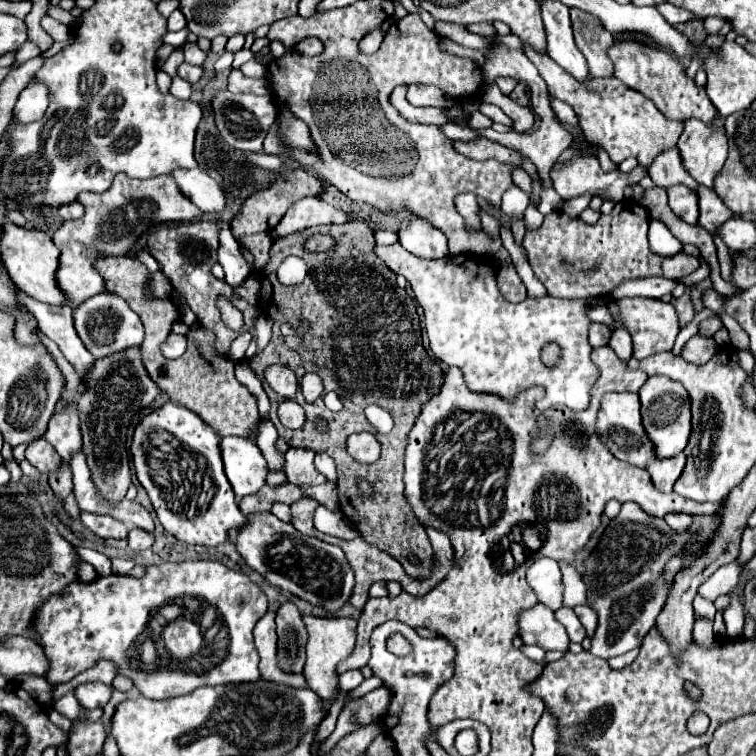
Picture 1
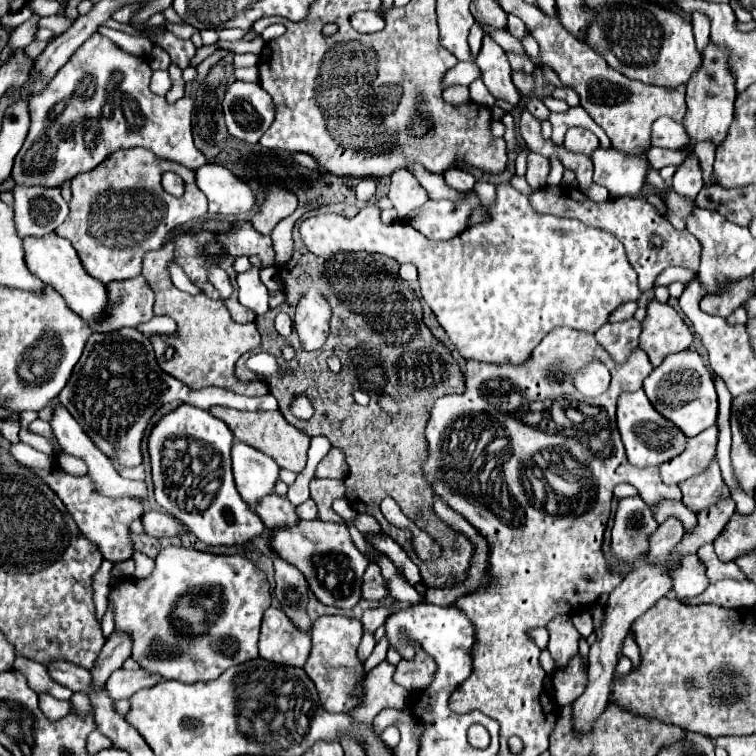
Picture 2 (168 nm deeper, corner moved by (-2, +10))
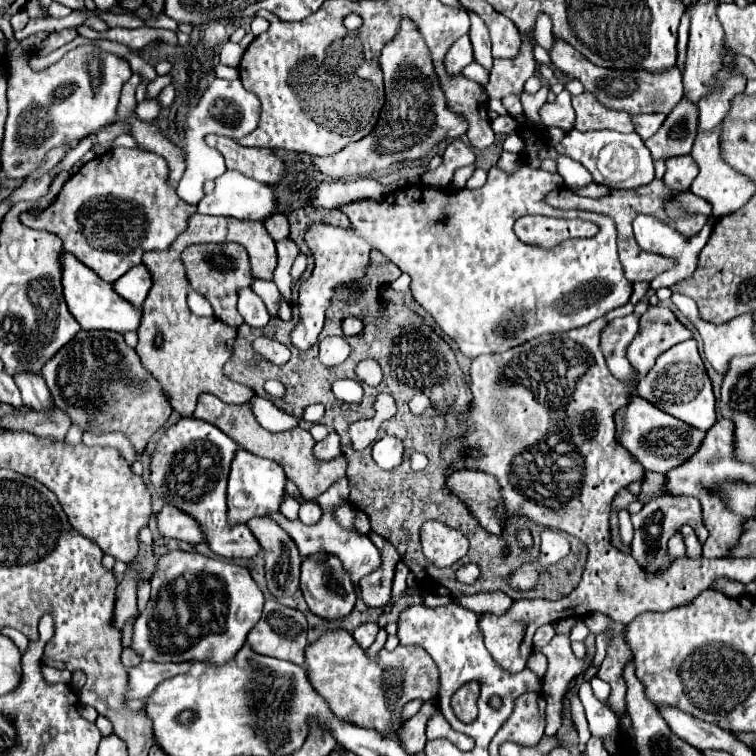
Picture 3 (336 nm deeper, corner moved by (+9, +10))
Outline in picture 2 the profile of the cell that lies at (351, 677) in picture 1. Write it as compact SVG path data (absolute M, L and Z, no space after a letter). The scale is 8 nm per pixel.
M367 633L363 635L363 641L361 641L361 645L359 645L359 649L357 649L357 657L361 659L361 661L365 661L369 655L371 655L371 651L373 651L373 647L375 647L377 643L375 643L375 639L373 639L373 635L371 637L367 637Z

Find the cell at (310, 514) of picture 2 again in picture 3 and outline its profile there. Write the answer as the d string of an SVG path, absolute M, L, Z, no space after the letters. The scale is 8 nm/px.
M302 503L300 507L300 521L306 525L316 525L322 517L322 509L318 503Z

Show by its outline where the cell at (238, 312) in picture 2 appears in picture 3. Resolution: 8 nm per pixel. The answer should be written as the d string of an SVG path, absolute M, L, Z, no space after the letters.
M206 243L206 245L192 245L182 253L182 261L186 265L186 273L194 291L210 301L216 311L216 317L232 327L240 327L244 319L236 309L238 291L242 287L250 287L254 283L254 275L250 271L248 251L238 243Z

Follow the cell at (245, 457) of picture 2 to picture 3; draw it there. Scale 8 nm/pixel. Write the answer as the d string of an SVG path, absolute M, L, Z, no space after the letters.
M238 449L228 477L228 525L240 525L256 515L268 515L278 511L280 503L284 501L284 495L286 495L284 469L270 459L260 459L244 449Z

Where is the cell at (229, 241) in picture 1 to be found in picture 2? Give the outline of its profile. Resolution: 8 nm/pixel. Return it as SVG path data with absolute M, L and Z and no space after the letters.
M251 265L251 269L237 275L239 285L239 303L255 311L257 315L265 315L269 311L269 291L259 279L259 267Z

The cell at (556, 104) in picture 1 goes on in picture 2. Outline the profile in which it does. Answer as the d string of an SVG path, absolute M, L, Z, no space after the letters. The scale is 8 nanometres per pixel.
M486 25L482 26L482 29L486 34L488 34L497 44L499 44L503 50L507 52L512 52L515 54L522 55L525 53L522 43L513 37L507 30L496 30Z

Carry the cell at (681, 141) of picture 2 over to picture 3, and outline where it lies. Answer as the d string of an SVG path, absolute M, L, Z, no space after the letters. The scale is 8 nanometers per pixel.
M648 113L648 115L632 115L630 119L632 119L634 127L636 127L636 133L642 139L648 139L660 129L660 125L664 123L666 115L664 113Z

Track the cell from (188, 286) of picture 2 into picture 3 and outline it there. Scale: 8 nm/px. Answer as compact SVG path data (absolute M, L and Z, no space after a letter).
M190 291L188 293L188 305L190 305L192 313L196 313L196 315L206 315L206 317L212 317L214 315L212 305L202 295L198 295L196 291Z

